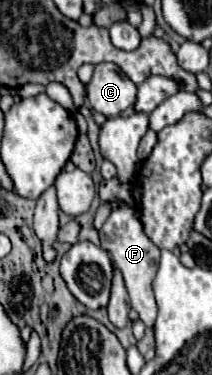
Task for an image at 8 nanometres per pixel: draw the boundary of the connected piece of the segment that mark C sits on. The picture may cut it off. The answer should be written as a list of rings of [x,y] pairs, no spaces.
[[[99,63],[95,65],[95,73],[87,85],[87,97],[89,97],[89,105],[103,113],[105,117],[117,117],[121,115],[125,109],[129,109],[135,103],[135,95],[137,95],[137,87],[135,83],[131,83],[131,79],[127,79],[119,67],[115,67],[113,63]]]

